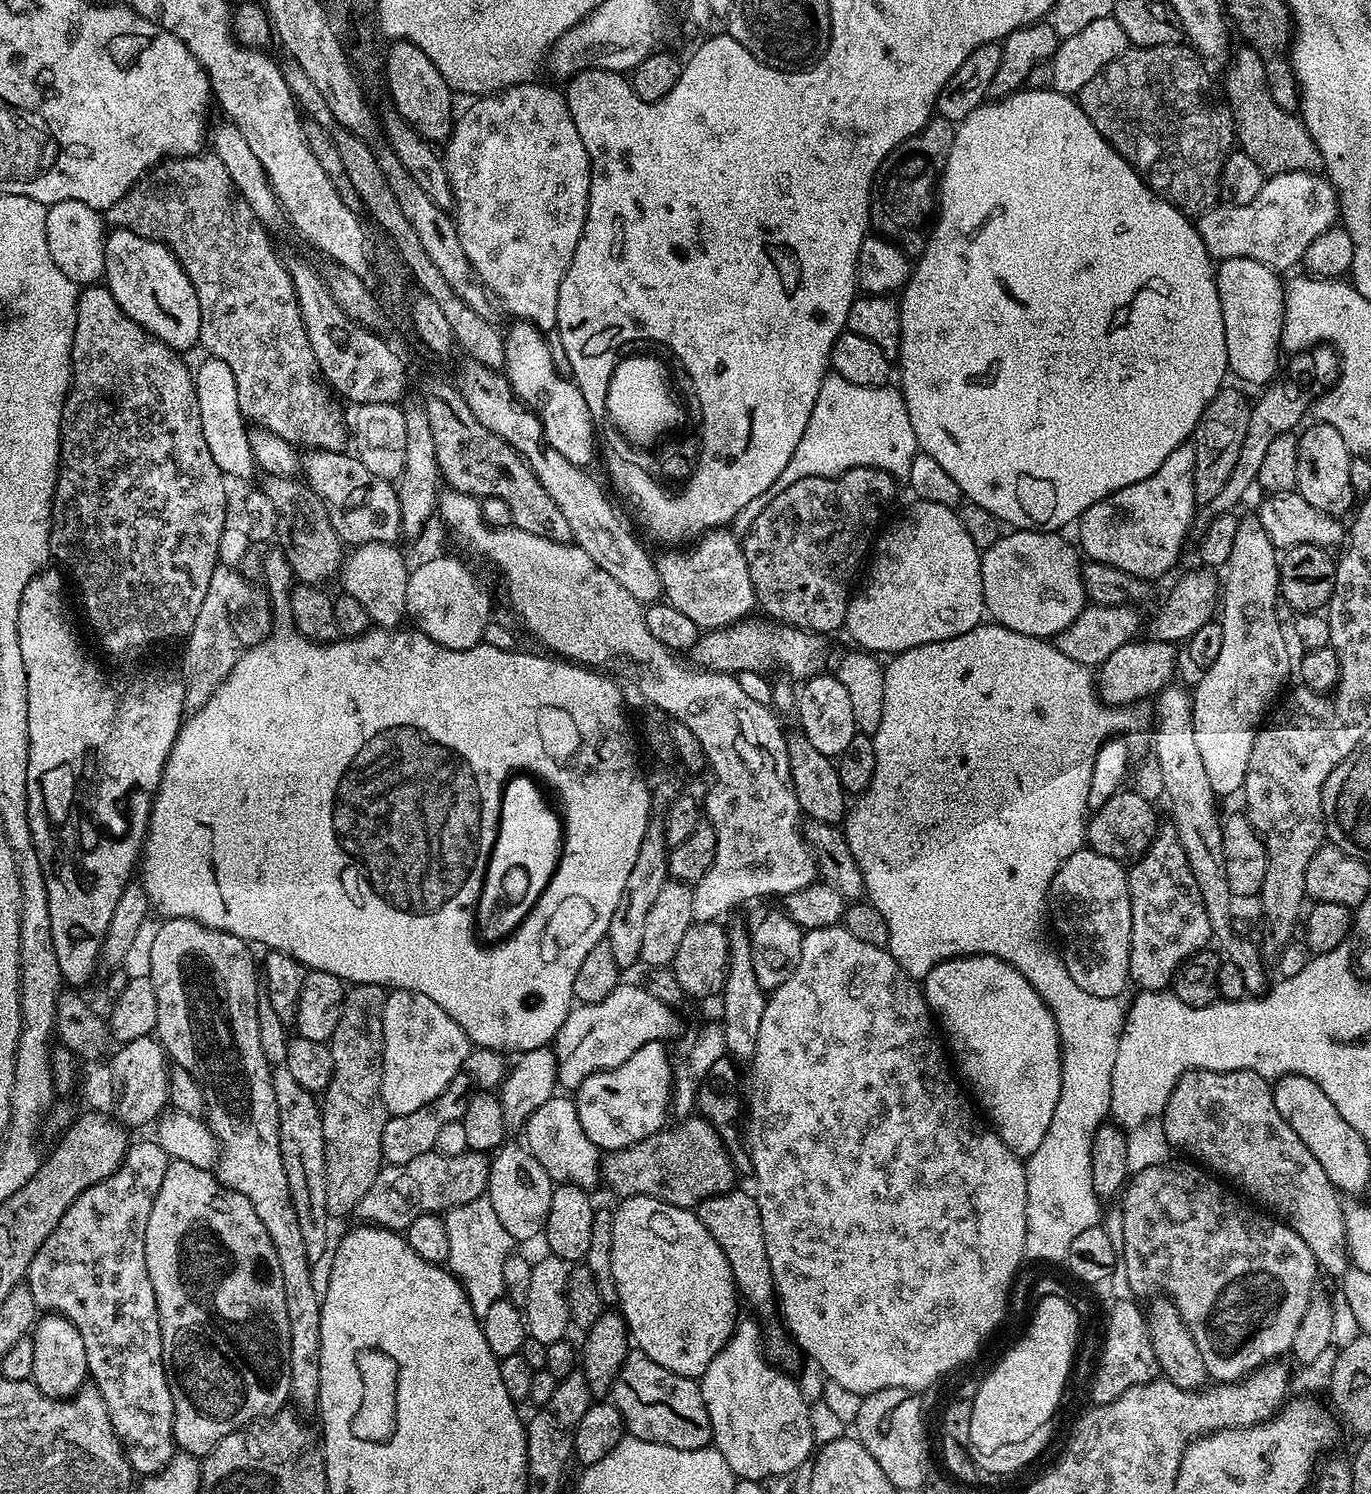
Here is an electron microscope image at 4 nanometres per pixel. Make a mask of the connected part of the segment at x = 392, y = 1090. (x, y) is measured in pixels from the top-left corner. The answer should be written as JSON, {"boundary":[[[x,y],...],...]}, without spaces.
{"boundary":[[[397,988],[388,992],[386,1006],[382,1010],[382,1034],[384,1035],[384,1057],[382,1058],[382,1102],[386,1106],[389,1116],[411,1114],[426,1106],[426,1102],[434,1102],[446,1086],[458,1074],[462,1062],[466,1062],[470,1051],[470,1041],[467,1034],[438,1006],[438,1002],[426,998],[421,992],[411,992]]]}

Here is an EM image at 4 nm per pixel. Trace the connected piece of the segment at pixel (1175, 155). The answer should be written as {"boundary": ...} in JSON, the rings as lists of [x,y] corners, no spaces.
{"boundary":[[[1183,43],[1150,46],[1149,48],[1132,46],[1121,56],[1114,58],[1114,62],[1110,62],[1101,72],[1094,74],[1094,78],[1090,78],[1090,82],[1086,82],[1086,86],[1082,86],[1082,90],[1078,94],[1079,106],[1086,114],[1086,118],[1090,118],[1090,122],[1094,122],[1094,130],[1098,130],[1098,134],[1102,134],[1102,138],[1106,138],[1106,142],[1110,147],[1143,176],[1144,183],[1152,191],[1159,194],[1166,202],[1173,204],[1179,212],[1183,212],[1192,218],[1199,218],[1208,209],[1217,207],[1219,200],[1216,199],[1221,199],[1222,196],[1220,187],[1222,166],[1234,144],[1232,112],[1228,109],[1228,101],[1221,85],[1217,81],[1216,84],[1212,81],[1211,74],[1204,67],[1206,67],[1205,61],[1191,47],[1185,46]]]}

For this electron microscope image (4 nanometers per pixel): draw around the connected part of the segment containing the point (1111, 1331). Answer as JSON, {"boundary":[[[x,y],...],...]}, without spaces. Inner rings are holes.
{"boundary":[[[1132,1298],[1120,1300],[1108,1312],[1108,1329],[1102,1334],[1102,1341],[1107,1345],[1104,1353],[1104,1368],[1100,1368],[1099,1383],[1096,1384],[1096,1400],[1114,1402],[1130,1386],[1142,1386],[1161,1375],[1158,1358],[1154,1356],[1154,1346],[1150,1342],[1148,1322],[1143,1307],[1139,1308]]]}

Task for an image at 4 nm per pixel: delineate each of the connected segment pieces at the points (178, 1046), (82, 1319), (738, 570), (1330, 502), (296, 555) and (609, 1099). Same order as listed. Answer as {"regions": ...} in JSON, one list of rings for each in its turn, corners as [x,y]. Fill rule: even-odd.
{"regions":[[[[168,918],[163,921],[151,947],[150,972],[148,979],[154,986],[154,998],[158,998],[158,1022],[155,1035],[164,1046],[164,1051],[174,1061],[175,1067],[184,1068],[200,1084],[204,1092],[206,1123],[214,1138],[220,1144],[220,1157],[214,1169],[214,1175],[220,1183],[230,1190],[242,1194],[242,1198],[254,1206],[254,1214],[262,1218],[262,1226],[266,1226],[266,1234],[270,1234],[270,1242],[274,1242],[274,1254],[278,1254],[278,1266],[282,1270],[282,1294],[286,1294],[286,1318],[290,1318],[290,1400],[301,1413],[308,1412],[320,1403],[320,1371],[322,1370],[322,1314],[320,1313],[321,1293],[318,1284],[312,1281],[313,1261],[306,1254],[306,1244],[302,1242],[302,1229],[298,1226],[298,1214],[294,1214],[294,1202],[290,1198],[290,1186],[286,1182],[286,1166],[282,1166],[282,1150],[280,1149],[280,1111],[274,1098],[272,1085],[272,1065],[266,1062],[266,1054],[262,1054],[262,1038],[258,1034],[258,998],[262,995],[262,984],[258,979],[258,960],[252,957],[253,949],[247,940],[238,938],[229,932],[219,932],[217,928],[207,928],[186,918]]],[[[155,1139],[140,1140],[137,1144],[136,1141],[129,1143],[122,1166],[118,1166],[118,1170],[110,1174],[110,1178],[90,1186],[90,1190],[74,1198],[70,1210],[62,1214],[62,1222],[54,1226],[54,1234],[50,1234],[50,1238],[42,1242],[38,1254],[34,1254],[34,1262],[30,1262],[26,1277],[26,1286],[30,1294],[34,1294],[37,1309],[44,1314],[64,1316],[76,1327],[78,1334],[82,1334],[82,1346],[86,1346],[86,1362],[91,1383],[102,1394],[102,1402],[106,1402],[106,1410],[110,1414],[110,1422],[114,1426],[116,1437],[124,1446],[124,1457],[128,1460],[133,1473],[140,1478],[157,1475],[178,1452],[174,1438],[174,1398],[170,1398],[168,1379],[162,1362],[162,1330],[158,1322],[158,1302],[154,1298],[154,1286],[150,1286],[150,1274],[146,1270],[146,1222],[150,1219],[150,1210],[154,1210],[154,1198],[158,1198],[158,1190],[162,1190],[162,1177],[166,1175],[168,1163],[170,1158],[166,1150],[162,1150],[162,1146],[157,1144]]],[[[713,530],[697,539],[689,552],[684,550],[664,550],[661,556],[655,557],[656,569],[662,578],[664,587],[663,599],[674,606],[674,610],[686,614],[701,630],[728,628],[739,620],[751,617],[752,608],[757,607],[754,586],[750,582],[750,570],[746,566],[744,545],[737,533],[731,530]]],[[[1315,422],[1298,436],[1298,482],[1296,492],[1314,510],[1322,510],[1322,514],[1330,514],[1337,518],[1343,512],[1351,513],[1354,508],[1354,493],[1350,486],[1350,462],[1353,454],[1342,442],[1342,434],[1334,430],[1334,426],[1323,422]],[[1353,500],[1353,504],[1352,504]]],[[[268,476],[262,484],[263,492],[270,498],[271,505],[277,514],[275,535],[278,537],[282,549],[289,558],[295,579],[301,584],[323,585],[323,580],[328,580],[337,575],[341,563],[346,555],[345,545],[334,530],[330,522],[330,514],[308,487],[303,479],[290,476]]],[[[663,1040],[646,1042],[642,1050],[634,1050],[622,1066],[611,1068],[605,1072],[595,1072],[582,1081],[575,1089],[574,1099],[578,1110],[578,1122],[582,1122],[582,1130],[586,1130],[586,1138],[594,1142],[594,1146],[605,1153],[613,1152],[619,1148],[630,1146],[634,1142],[642,1142],[650,1134],[661,1131],[665,1127],[664,1115],[667,1117],[672,1102],[672,1081],[674,1067],[668,1057],[669,1045]]]]}

